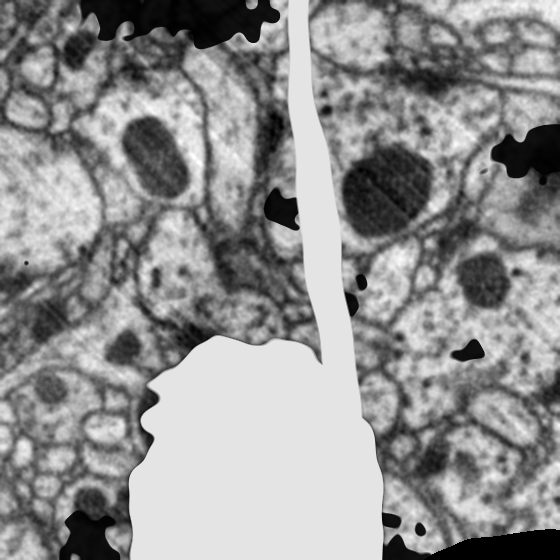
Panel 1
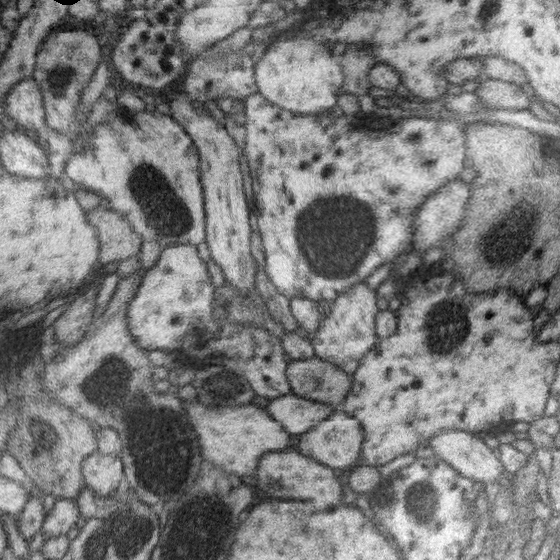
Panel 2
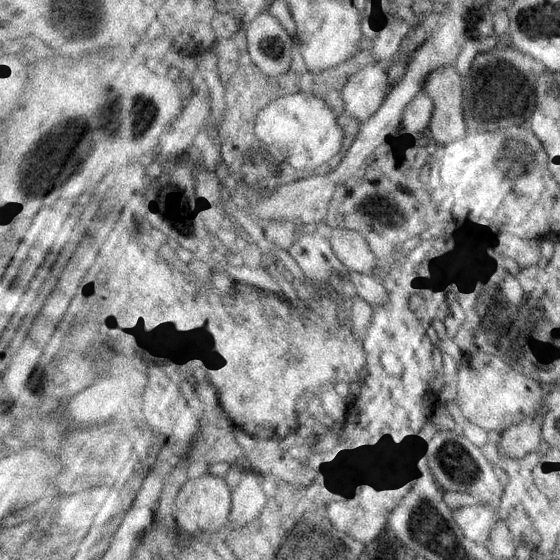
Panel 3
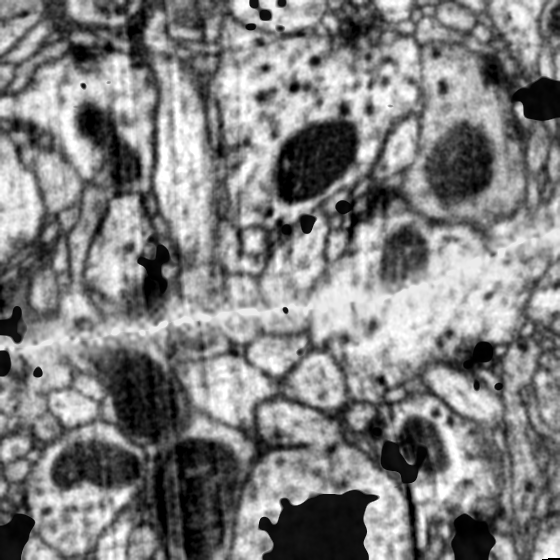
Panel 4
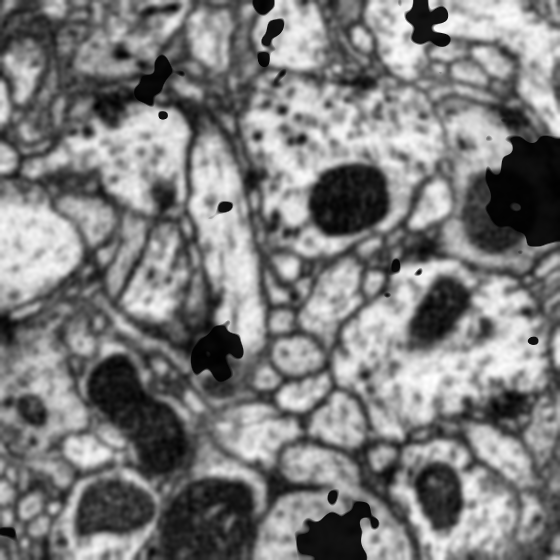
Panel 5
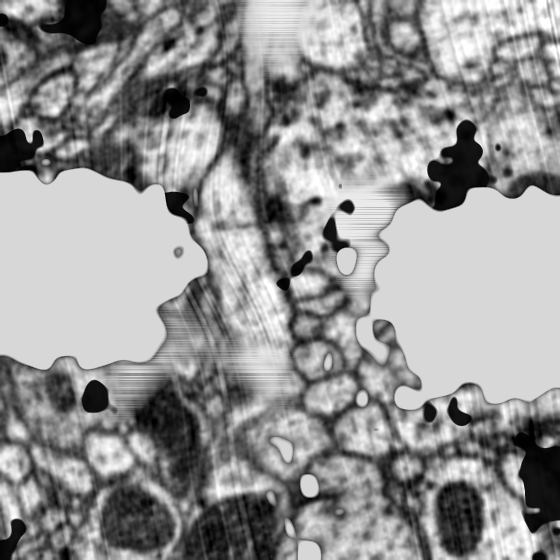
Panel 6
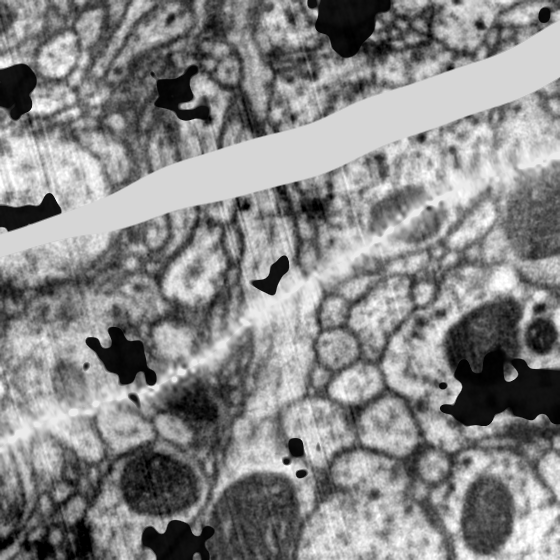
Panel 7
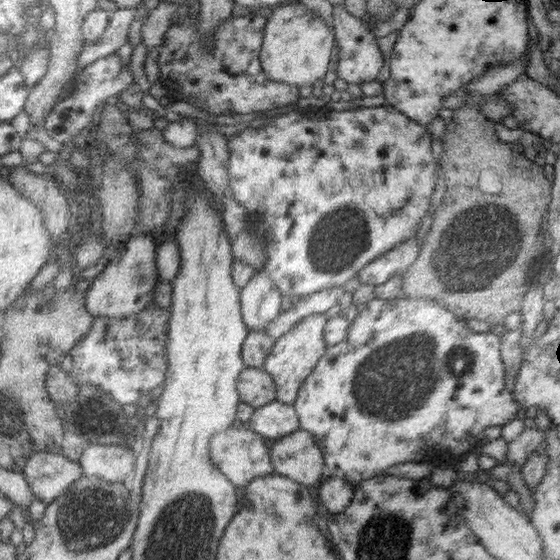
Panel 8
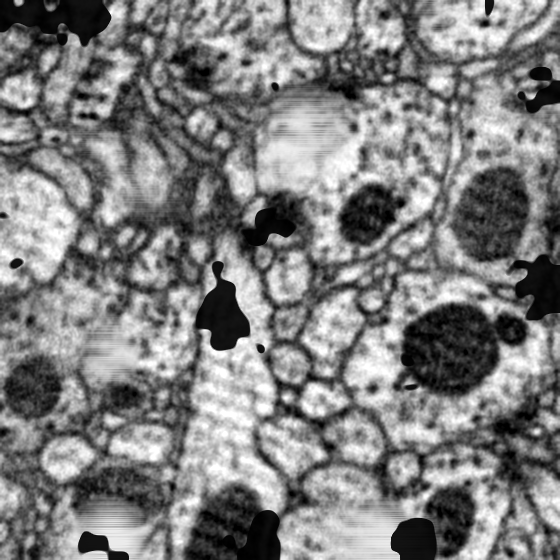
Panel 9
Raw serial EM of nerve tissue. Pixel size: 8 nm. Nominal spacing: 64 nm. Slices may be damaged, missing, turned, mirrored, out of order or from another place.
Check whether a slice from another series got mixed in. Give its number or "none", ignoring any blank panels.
3

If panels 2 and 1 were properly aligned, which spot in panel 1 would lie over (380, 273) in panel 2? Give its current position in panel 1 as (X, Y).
(427, 228)

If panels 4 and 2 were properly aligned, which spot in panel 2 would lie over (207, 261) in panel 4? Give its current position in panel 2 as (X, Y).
(259, 315)

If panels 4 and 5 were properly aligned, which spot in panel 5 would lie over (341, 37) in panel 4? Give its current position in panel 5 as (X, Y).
(350, 86)

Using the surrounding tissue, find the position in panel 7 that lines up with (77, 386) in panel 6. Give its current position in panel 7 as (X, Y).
(87, 387)

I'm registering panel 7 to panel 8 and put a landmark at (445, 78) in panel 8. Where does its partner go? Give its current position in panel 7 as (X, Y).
(488, 9)

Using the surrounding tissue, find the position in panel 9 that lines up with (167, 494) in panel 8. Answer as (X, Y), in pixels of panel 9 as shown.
(207, 482)

